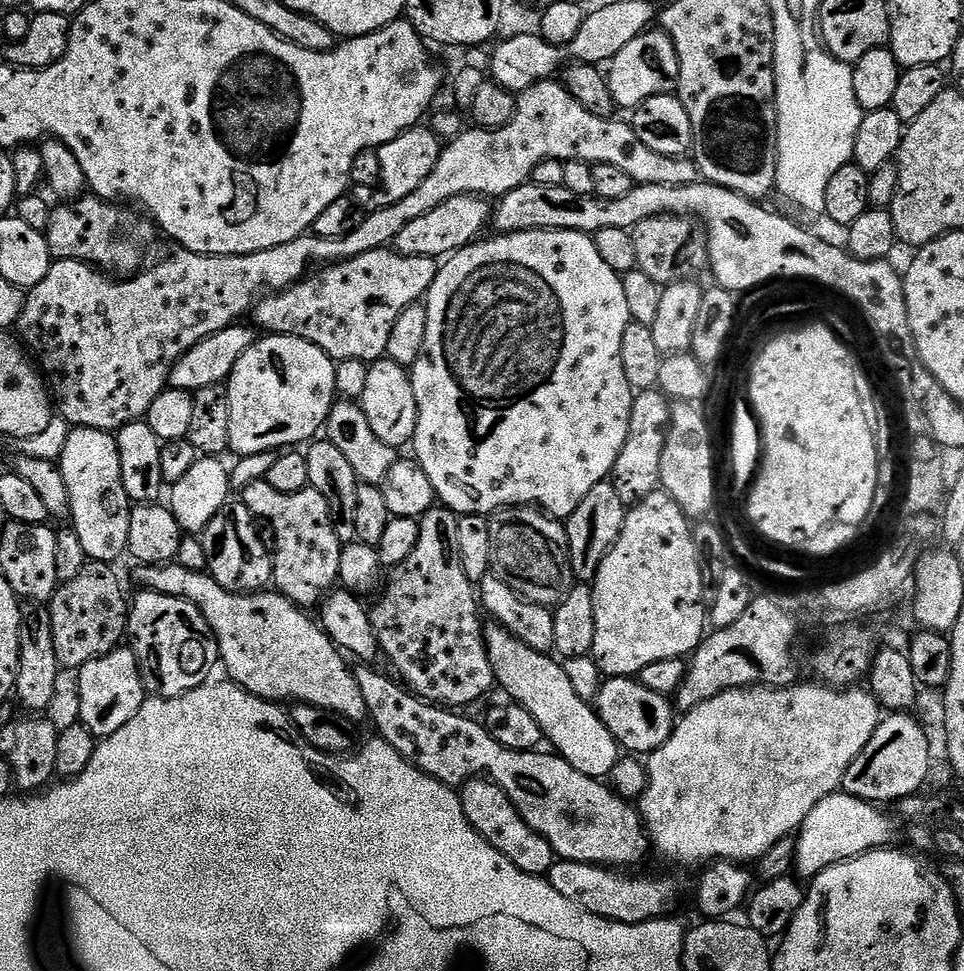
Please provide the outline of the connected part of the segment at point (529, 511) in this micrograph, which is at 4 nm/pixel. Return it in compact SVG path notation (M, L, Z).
M535 506L499 508L488 516L488 525L491 571L530 602L559 604L574 586L565 525Z

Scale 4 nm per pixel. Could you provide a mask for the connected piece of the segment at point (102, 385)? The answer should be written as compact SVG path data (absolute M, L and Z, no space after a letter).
M552 78L539 80L534 86L516 96L516 109L506 126L472 126L469 129L469 132L467 129L461 131L459 136L451 137L443 145L438 166L430 170L430 178L426 178L426 182L422 182L418 190L406 194L406 198L398 202L369 211L369 216L365 220L363 217L345 236L326 238L305 234L282 246L258 250L245 256L207 256L197 252L179 254L180 256L174 257L173 260L158 265L153 272L144 270L133 275L127 283L109 278L97 271L93 265L83 264L81 260L56 260L46 278L42 278L42 282L35 284L25 295L24 309L18 318L16 328L23 347L46 377L46 387L54 401L59 419L64 420L69 426L93 428L110 433L115 433L122 426L132 424L136 420L144 420L150 410L150 402L154 402L154 398L158 398L158 394L164 391L169 383L172 368L180 358L207 336L223 332L244 318L240 316L246 315L247 312L249 315L257 301L265 294L289 288L297 280L303 280L317 266L339 264L341 260L349 260L358 254L389 247L402 230L402 226L414 222L414 218L422 218L422 214L430 214L430 210L434 210L434 206L442 206L446 198L505 196L510 190L529 183L535 168L547 160L579 160L588 165L618 166L618 170L629 174L636 184L688 185L697 183L700 178L693 159L662 155L650 150L638 134L635 134L631 123L624 121L623 124L620 118L607 120L598 118L598 114L590 114L586 106L578 103L564 89L563 83Z

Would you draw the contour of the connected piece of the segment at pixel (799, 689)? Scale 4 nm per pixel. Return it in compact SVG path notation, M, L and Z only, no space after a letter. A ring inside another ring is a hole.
M797 682L786 688L771 688L768 686L753 686L751 688L733 688L730 692L723 692L714 698L710 698L706 702L702 702L697 708L691 708L690 711L683 713L682 719L677 723L676 727L672 729L672 737L662 745L659 750L651 753L646 760L646 771L648 774L648 784L644 788L644 792L638 798L638 811L640 819L643 821L643 827L647 829L647 835L650 837L650 844L653 849L657 848L662 855L668 860L673 860L676 864L700 864L699 866L707 866L713 862L748 862L744 860L751 860L757 862L766 854L768 850L776 842L784 837L791 837L793 833L799 829L800 823L806 818L806 814L810 814L810 810L814 810L814 806L818 802L822 802L822 798L832 795L843 785L844 772L850 766L850 762L854 762L854 758L858 758L858 754L862 754L862 746L866 746L866 742L870 742L870 738L874 734L874 730L882 719L882 708L877 703L875 697L870 691L836 691L828 689L826 684L819 682L809 682L810 684L803 684Z

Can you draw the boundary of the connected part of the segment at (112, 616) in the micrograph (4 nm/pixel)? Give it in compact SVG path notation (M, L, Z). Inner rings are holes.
M93 560L86 563L74 578L63 581L52 595L48 604L48 613L54 630L54 654L58 654L61 669L79 670L84 663L110 654L121 647L128 631L130 600L128 596L124 597L124 588L120 585L120 576L112 568L115 567L103 560Z

